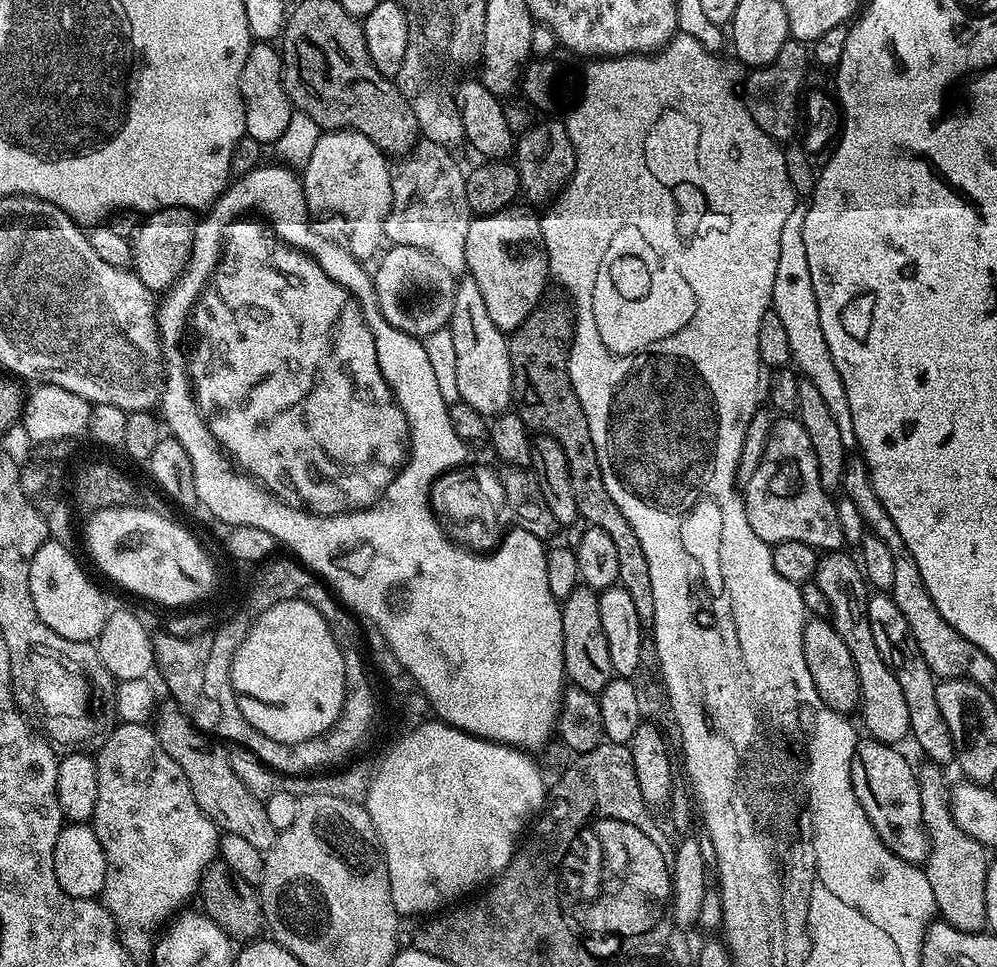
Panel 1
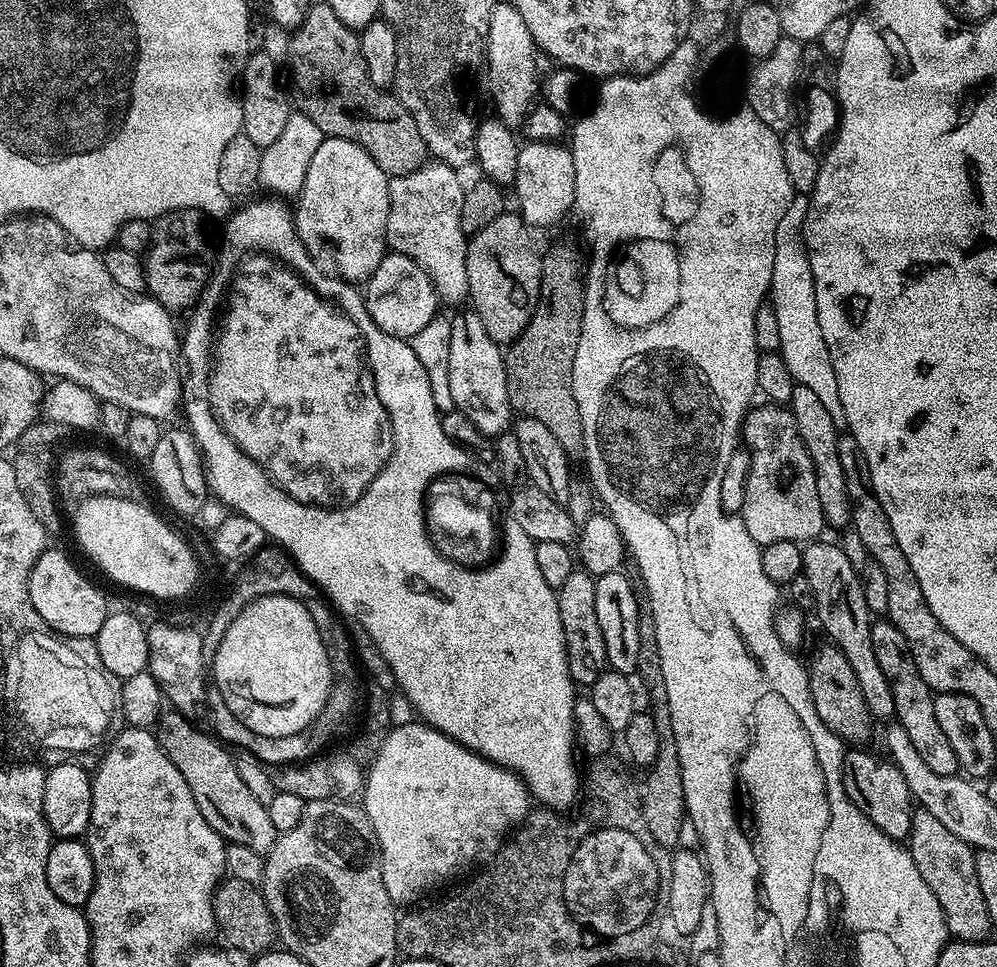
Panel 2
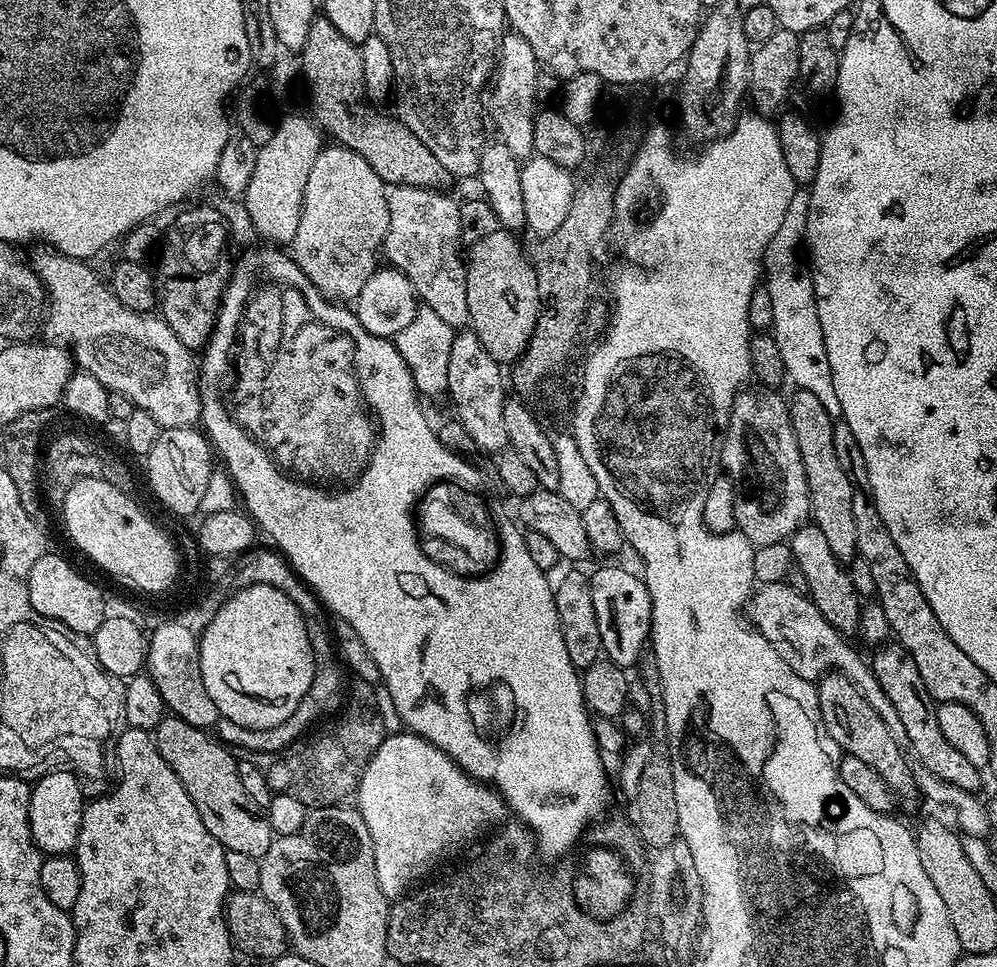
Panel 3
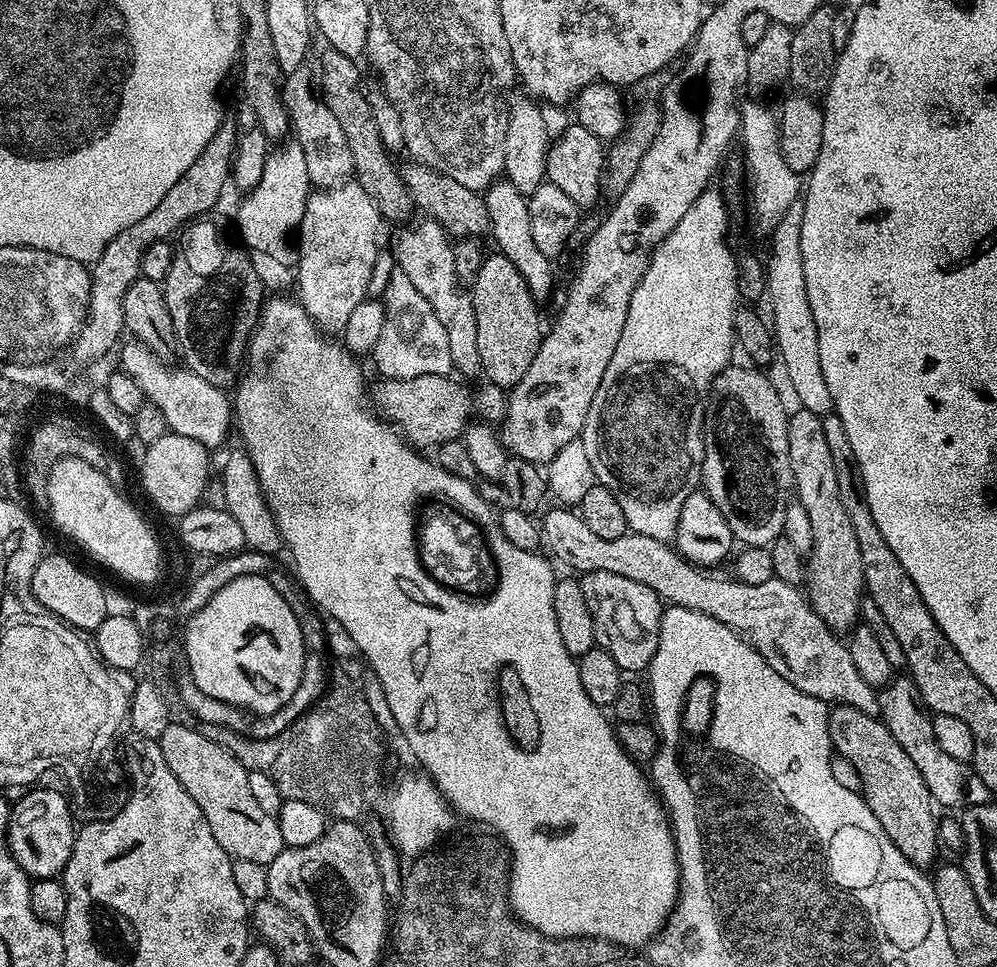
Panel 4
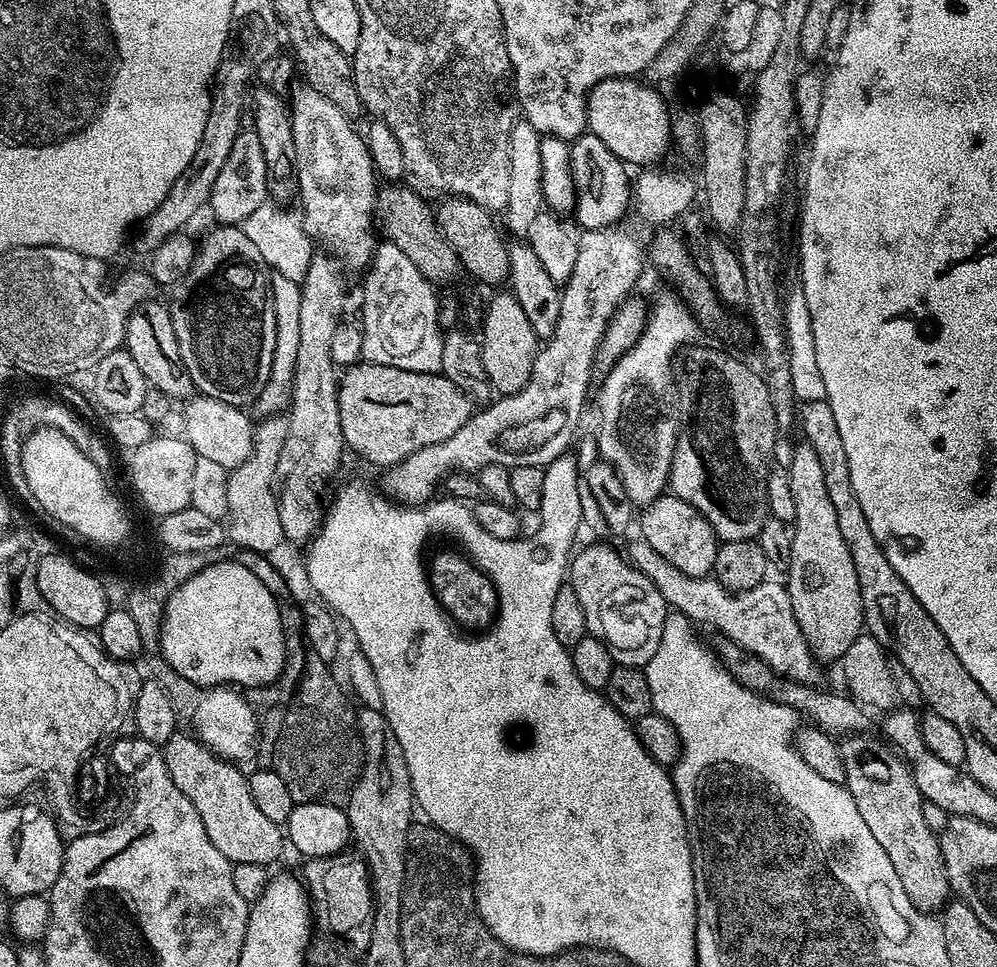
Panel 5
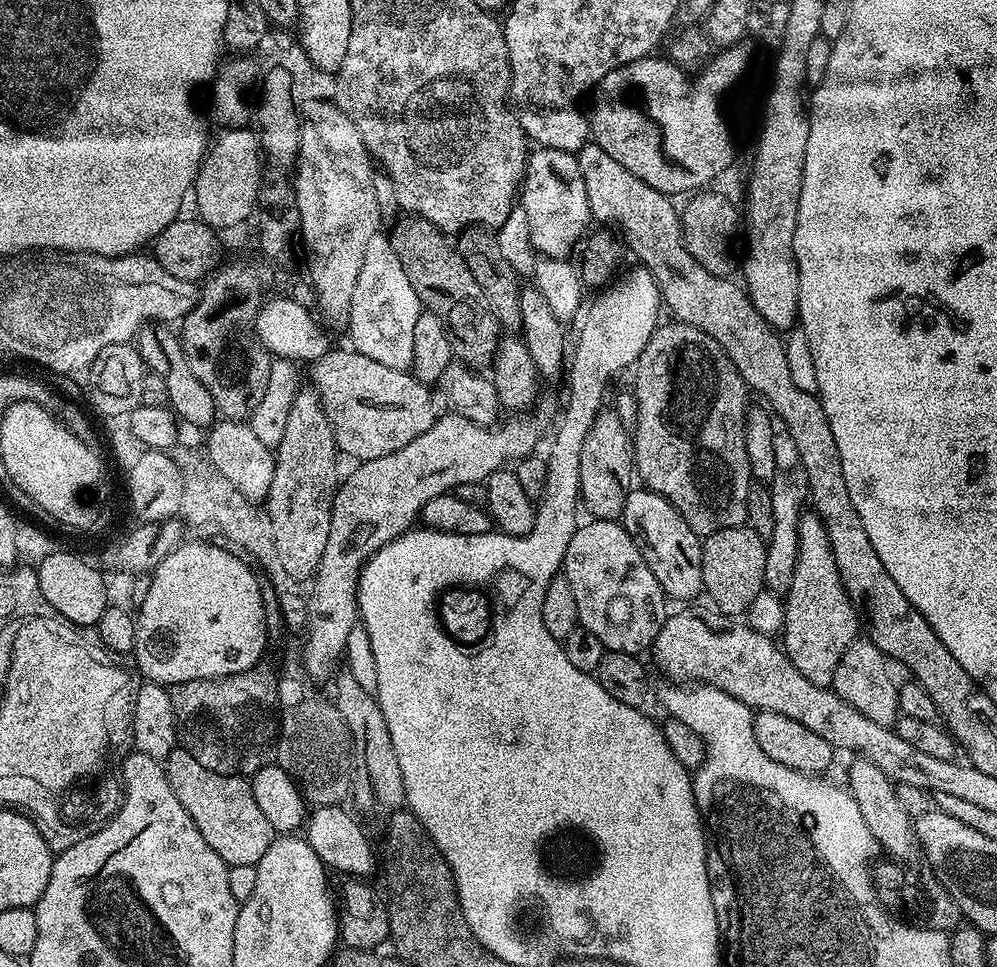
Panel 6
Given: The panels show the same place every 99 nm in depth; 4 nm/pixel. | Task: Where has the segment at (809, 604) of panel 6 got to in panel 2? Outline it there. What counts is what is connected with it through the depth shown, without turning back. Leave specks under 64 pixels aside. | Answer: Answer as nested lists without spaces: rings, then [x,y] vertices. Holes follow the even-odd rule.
[[[794,386],[790,411],[798,426],[798,434],[814,462],[814,474],[818,482],[818,502],[822,502],[822,514],[829,529],[843,530],[849,527],[852,508],[848,504],[846,474],[842,470],[842,458],[838,458],[838,442],[841,433],[834,426],[834,418],[826,410],[826,405],[807,386]]]

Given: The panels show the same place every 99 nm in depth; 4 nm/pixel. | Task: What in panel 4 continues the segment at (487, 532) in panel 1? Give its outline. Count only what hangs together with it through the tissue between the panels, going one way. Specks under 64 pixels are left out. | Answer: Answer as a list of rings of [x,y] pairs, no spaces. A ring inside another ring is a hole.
[[[443,502],[433,503],[433,508],[418,524],[418,551],[420,565],[444,588],[461,596],[483,598],[493,591],[498,579],[496,559],[488,549],[484,531],[466,514]]]

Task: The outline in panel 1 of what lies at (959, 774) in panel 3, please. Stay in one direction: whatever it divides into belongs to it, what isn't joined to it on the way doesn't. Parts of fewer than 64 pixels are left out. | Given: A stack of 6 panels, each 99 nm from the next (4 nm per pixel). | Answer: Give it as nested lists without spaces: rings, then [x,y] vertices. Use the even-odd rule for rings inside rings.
[[[873,591],[868,597],[868,621],[870,631],[874,634],[874,643],[878,645],[878,654],[882,654],[894,678],[898,678],[898,686],[902,686],[902,694],[906,697],[906,710],[910,714],[911,739],[916,739],[917,746],[928,755],[925,757],[931,763],[951,765],[954,760],[954,742],[950,738],[950,726],[946,726],[942,710],[938,710],[938,680],[932,675],[930,666],[926,666],[914,642],[914,634],[908,632],[908,623],[902,610],[898,610],[898,602],[894,602],[894,598],[887,591]]]

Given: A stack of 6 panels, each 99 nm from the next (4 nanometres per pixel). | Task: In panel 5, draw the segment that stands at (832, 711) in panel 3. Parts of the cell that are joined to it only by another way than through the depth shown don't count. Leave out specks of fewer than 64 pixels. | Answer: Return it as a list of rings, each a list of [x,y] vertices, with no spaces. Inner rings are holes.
[[[853,734],[839,741],[842,766],[846,770],[843,785],[850,798],[854,798],[854,806],[858,806],[858,814],[862,814],[870,834],[874,834],[882,850],[886,850],[910,902],[923,912],[939,913],[953,895],[953,890],[942,858],[940,837],[926,826],[926,818],[922,818],[925,799],[920,795],[912,769],[904,757],[883,739],[875,740],[868,735]]]

